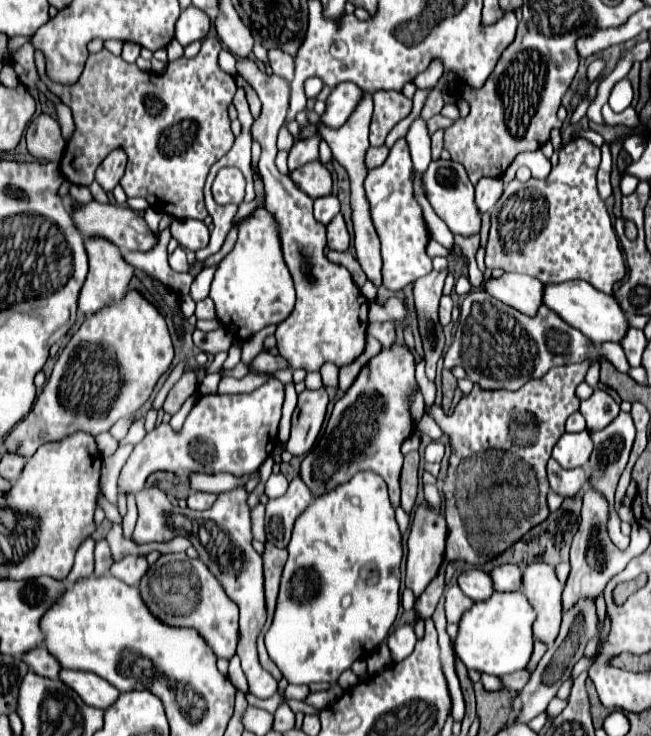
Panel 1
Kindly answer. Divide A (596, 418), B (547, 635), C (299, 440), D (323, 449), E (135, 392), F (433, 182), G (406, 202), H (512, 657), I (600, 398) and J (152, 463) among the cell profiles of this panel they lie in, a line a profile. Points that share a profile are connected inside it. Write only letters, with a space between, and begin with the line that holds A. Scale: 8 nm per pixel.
A I
B
C
D
E
F
G
H
J

